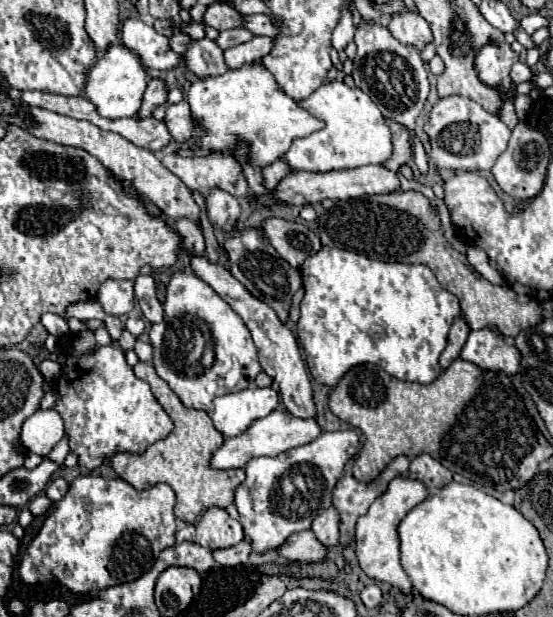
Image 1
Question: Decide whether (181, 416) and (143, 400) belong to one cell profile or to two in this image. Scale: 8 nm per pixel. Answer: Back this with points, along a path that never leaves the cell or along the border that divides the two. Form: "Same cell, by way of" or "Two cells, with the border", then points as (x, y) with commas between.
Two cells, with the border (170, 433), (173, 428), (172, 419), (164, 412), (160, 403), (156, 400), (156, 397), (150, 390), (150, 385), (143, 381)

